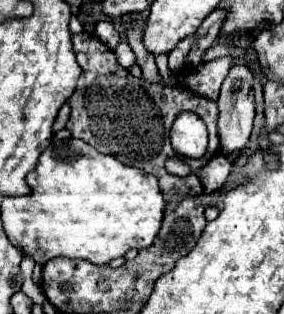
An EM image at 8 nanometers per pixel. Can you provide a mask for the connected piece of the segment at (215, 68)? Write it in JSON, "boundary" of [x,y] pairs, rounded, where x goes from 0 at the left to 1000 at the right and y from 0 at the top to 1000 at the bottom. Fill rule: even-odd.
{"boundary":[[[806,175],[739,194],[739,201],[711,201],[690,220],[634,239],[634,271],[704,309],[761,322],[775,271],[789,245],[803,239],[817,191],[820,182]]]}

